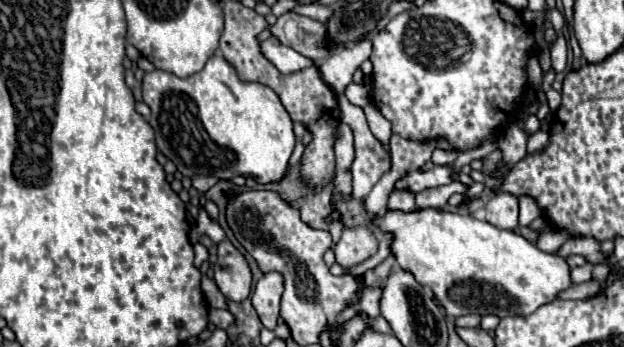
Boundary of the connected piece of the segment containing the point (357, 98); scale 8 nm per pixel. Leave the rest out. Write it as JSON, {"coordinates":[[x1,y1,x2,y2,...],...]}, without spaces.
{"coordinates":[[350,83,346,89,344,89,344,95,346,99,352,103,352,105,358,105,358,107,366,107,372,103,372,95,370,95,370,89,364,87,362,83]]}

